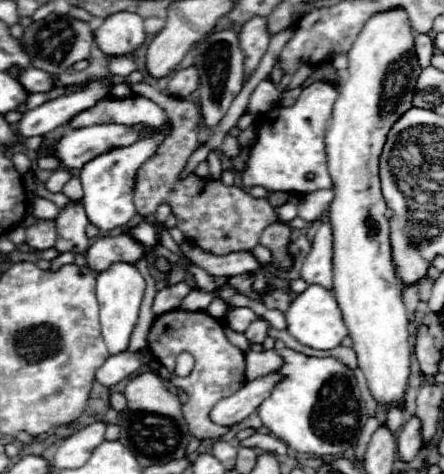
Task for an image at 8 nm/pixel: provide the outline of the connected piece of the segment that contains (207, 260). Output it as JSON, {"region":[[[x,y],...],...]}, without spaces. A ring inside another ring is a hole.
{"region":[[[186,239],[178,247],[192,263],[202,267],[210,275],[234,277],[234,275],[242,275],[242,273],[254,273],[258,269],[258,261],[250,251],[238,251],[238,253],[230,253],[226,257],[218,257],[214,253],[200,249],[198,245],[194,245]]]}

